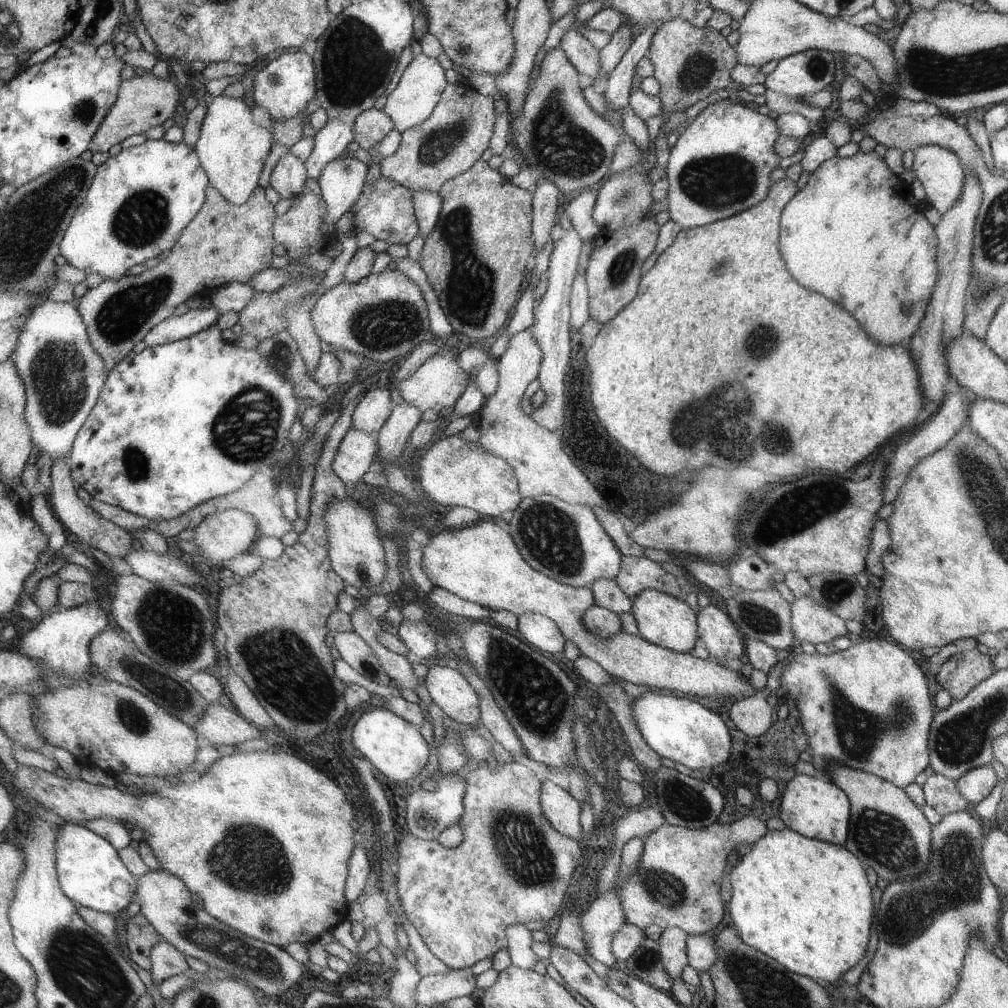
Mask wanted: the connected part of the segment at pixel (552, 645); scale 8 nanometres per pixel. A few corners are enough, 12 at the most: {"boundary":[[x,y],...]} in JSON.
{"boundary":[[544,614],[518,617],[517,630],[546,654],[562,652],[566,638]]}

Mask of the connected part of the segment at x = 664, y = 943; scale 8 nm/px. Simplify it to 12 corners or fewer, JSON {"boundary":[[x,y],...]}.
{"boundary":[[663,929],[660,958],[670,980],[682,979],[688,965],[689,934]]}

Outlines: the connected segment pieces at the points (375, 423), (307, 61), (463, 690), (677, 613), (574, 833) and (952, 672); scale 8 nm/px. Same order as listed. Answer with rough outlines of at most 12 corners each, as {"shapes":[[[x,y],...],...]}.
{"shapes":[[[367,390],[353,428],[376,434],[393,414],[391,391]],[[304,50],[260,65],[250,94],[273,120],[304,112],[317,72]],[[430,666],[425,684],[446,718],[478,723],[480,696],[465,674]],[[654,589],[633,599],[641,637],[677,653],[698,642],[696,612]],[[553,781],[541,807],[562,836],[581,842],[580,802]],[[978,649],[950,656],[936,680],[955,700],[996,672]]]}

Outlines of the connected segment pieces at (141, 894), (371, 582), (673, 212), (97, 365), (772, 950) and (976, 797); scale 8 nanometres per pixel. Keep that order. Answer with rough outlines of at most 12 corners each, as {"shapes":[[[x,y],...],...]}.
{"shapes":[[[164,869],[140,913],[182,954],[275,1000],[300,980],[286,949],[246,936]],[[351,498],[326,508],[330,562],[376,590],[386,558],[376,518]],[[708,104],[672,148],[666,209],[684,229],[768,196],[776,120]],[[48,298],[15,353],[34,444],[71,456],[108,382],[80,308]],[[769,831],[730,871],[741,938],[834,982],[872,888],[846,847]],[[991,763],[956,781],[972,808],[992,792],[998,776]]]}

